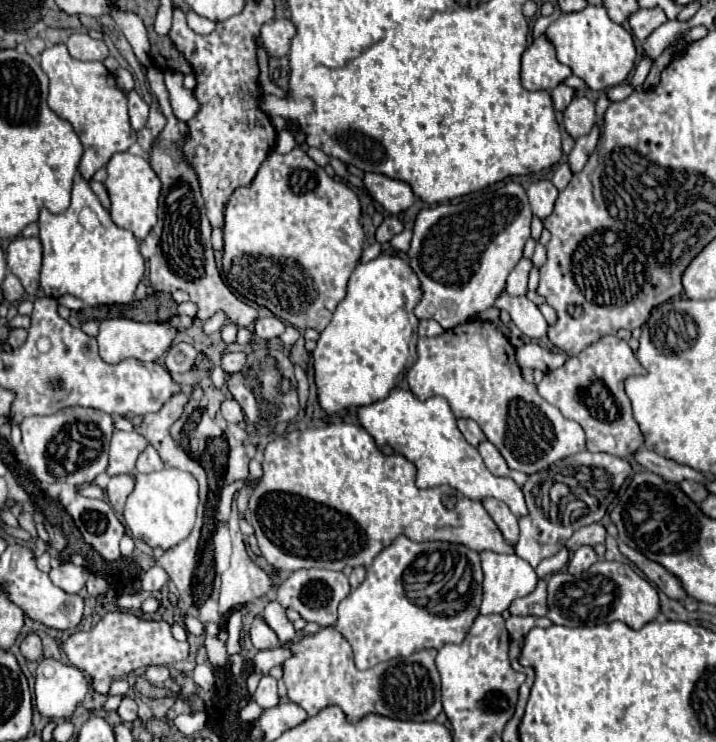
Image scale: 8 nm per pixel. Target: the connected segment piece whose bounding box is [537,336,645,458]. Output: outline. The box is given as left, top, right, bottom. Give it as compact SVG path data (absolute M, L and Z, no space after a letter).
M601 336L577 356L567 358L561 368L547 372L537 388L539 394L549 404L557 406L565 418L581 424L589 452L607 452L619 458L629 458L639 446L643 446L643 438L633 420L631 402L625 396L623 382L627 376L637 374L645 374L645 368L637 362L629 344L617 336Z

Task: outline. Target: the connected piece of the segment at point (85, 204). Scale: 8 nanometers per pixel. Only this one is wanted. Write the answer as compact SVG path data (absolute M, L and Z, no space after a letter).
M75 180L69 210L51 214L43 208L37 224L39 240L43 244L41 288L45 296L59 298L71 294L89 306L129 304L133 300L135 288L145 274L145 260L139 252L139 242L129 234L129 230L113 224L109 212L101 206L87 180Z

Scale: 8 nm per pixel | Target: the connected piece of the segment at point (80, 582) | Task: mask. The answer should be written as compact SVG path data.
M65 562L65 564L59 564L59 566L51 568L49 578L55 586L65 590L67 594L77 594L85 586L85 582L89 578L89 572L81 566L75 566L73 562Z

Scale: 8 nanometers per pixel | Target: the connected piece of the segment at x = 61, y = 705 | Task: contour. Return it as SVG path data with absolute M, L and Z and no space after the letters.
M43 660L35 674L35 706L49 720L69 720L87 696L87 678L75 666Z

